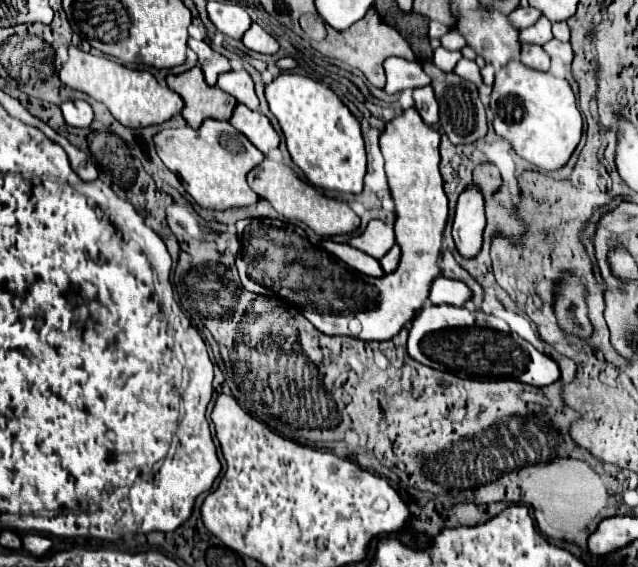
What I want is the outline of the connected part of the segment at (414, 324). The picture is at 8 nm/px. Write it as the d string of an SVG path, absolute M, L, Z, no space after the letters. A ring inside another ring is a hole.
M451 304L423 306L411 320L407 352L413 360L471 380L519 380L531 386L547 386L559 378L559 366L535 346L527 346L521 336L511 332L505 320L481 310L453 308ZM531 352L531 356L527 356Z

